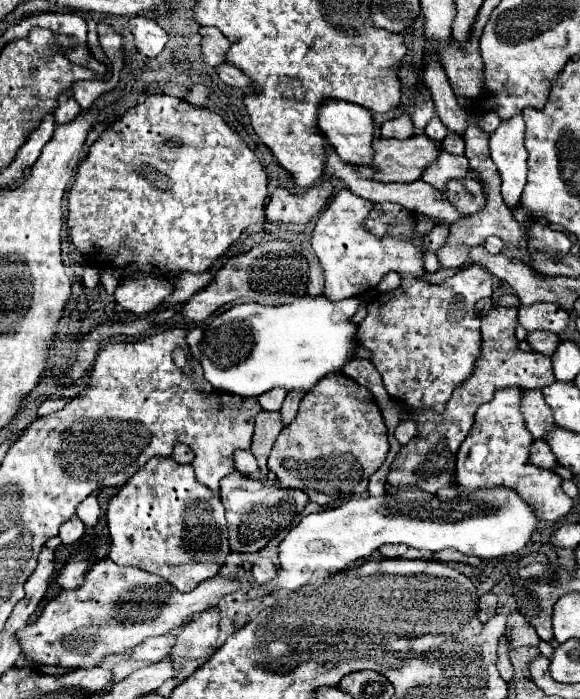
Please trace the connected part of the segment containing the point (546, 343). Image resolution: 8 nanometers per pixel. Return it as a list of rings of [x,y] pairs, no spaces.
[[[536,330],[536,332],[530,332],[526,336],[526,342],[530,344],[532,352],[538,352],[538,354],[544,354],[544,356],[552,356],[560,338],[556,334],[550,334],[546,330]]]

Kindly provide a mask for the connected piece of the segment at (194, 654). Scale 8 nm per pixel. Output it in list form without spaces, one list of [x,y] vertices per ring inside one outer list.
[[[218,606],[200,612],[190,618],[190,622],[182,628],[176,638],[176,646],[172,648],[174,666],[178,668],[178,680],[188,678],[194,670],[198,670],[210,656],[218,638]]]

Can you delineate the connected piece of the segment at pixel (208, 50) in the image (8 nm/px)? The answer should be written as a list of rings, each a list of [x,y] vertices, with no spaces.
[[[214,26],[200,28],[200,36],[202,36],[202,60],[204,60],[204,64],[210,66],[212,70],[218,70],[222,64],[226,64],[224,56],[230,50],[230,42]]]

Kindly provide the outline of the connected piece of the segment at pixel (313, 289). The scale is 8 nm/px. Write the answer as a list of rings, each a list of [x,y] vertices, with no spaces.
[[[312,264],[310,274],[308,274],[308,294],[320,296],[322,292],[324,292],[324,272],[322,272],[320,264]]]

